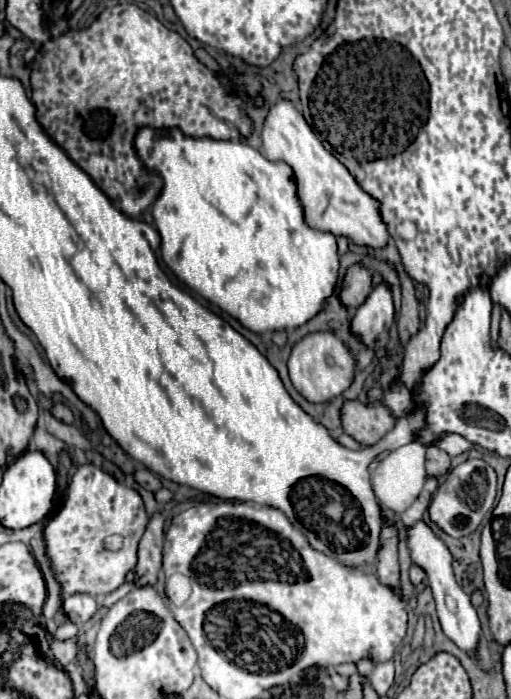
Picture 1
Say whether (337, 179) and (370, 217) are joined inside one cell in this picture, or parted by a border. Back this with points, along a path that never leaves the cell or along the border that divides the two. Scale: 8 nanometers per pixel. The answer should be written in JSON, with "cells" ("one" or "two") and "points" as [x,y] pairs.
{"cells":"one","points":[[357,194]]}

